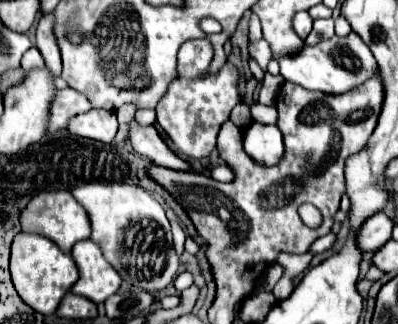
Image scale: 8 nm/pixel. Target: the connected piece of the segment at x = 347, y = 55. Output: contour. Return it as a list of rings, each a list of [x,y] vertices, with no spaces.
[[[354,32],[344,38],[334,36],[330,40],[322,40],[316,46],[304,46],[298,54],[282,56],[278,62],[280,74],[288,82],[294,82],[306,90],[320,90],[326,94],[344,94],[350,88],[356,88],[358,84],[370,80],[370,76],[374,76],[378,70],[370,48]]]

